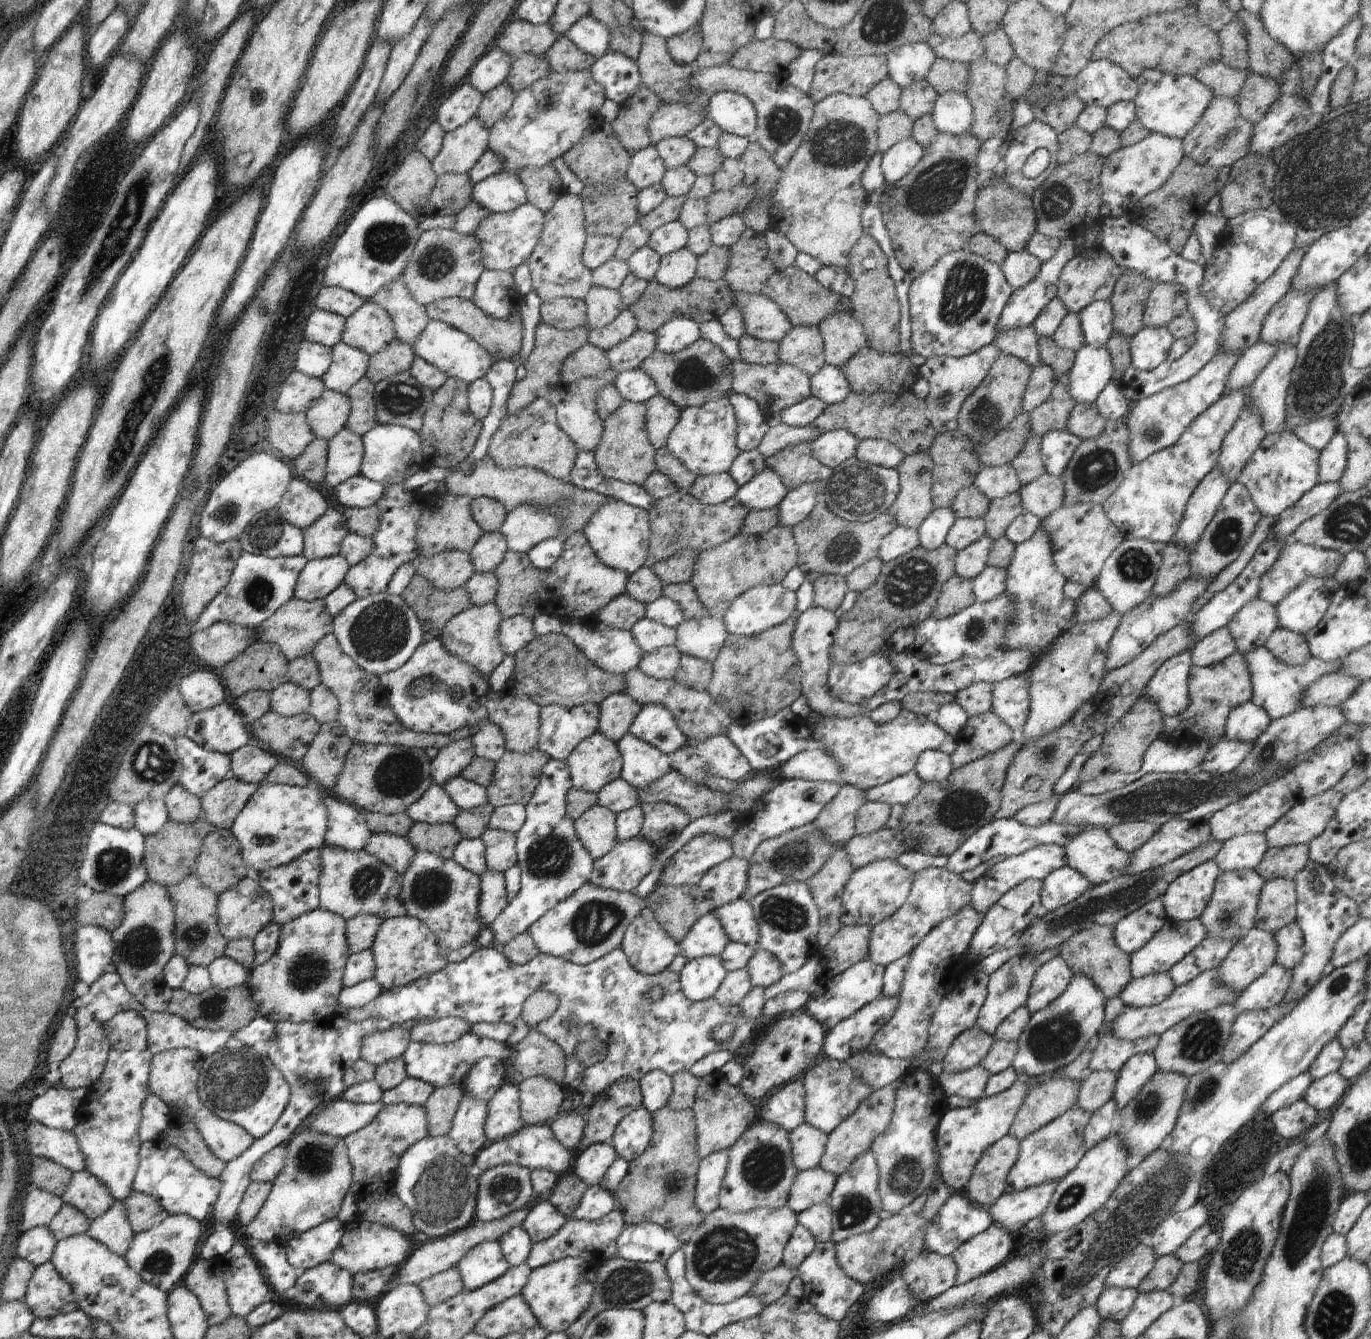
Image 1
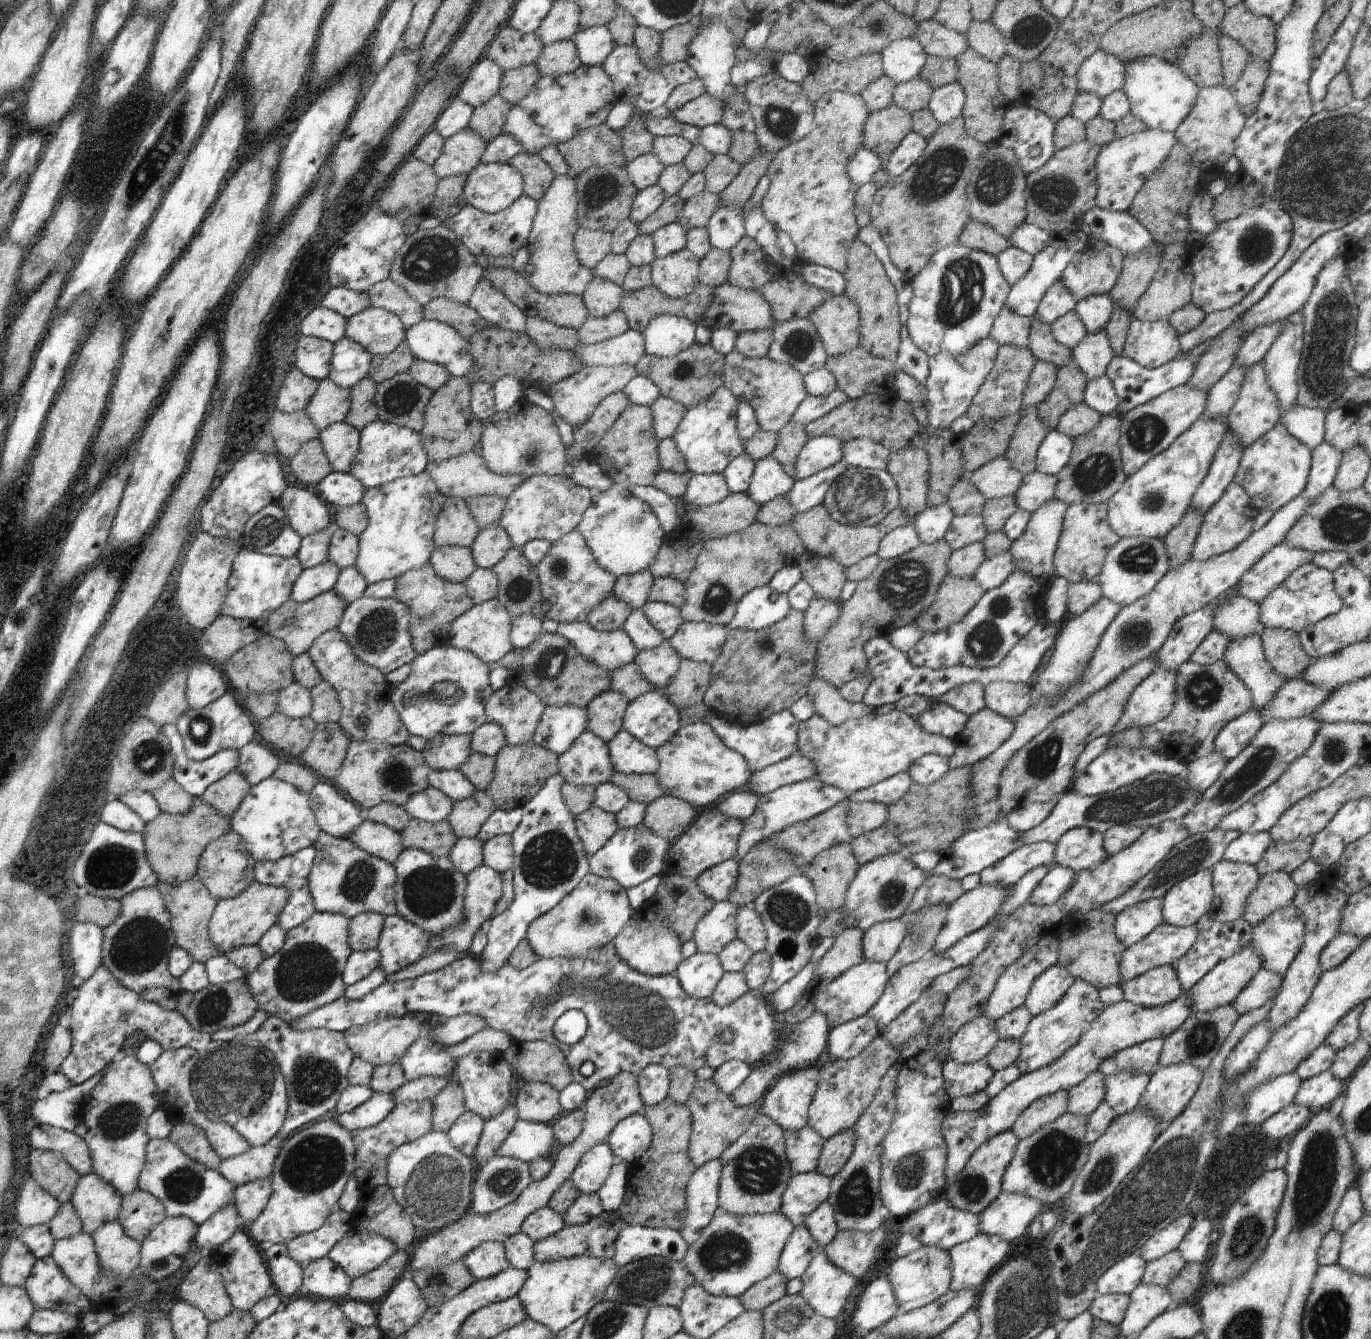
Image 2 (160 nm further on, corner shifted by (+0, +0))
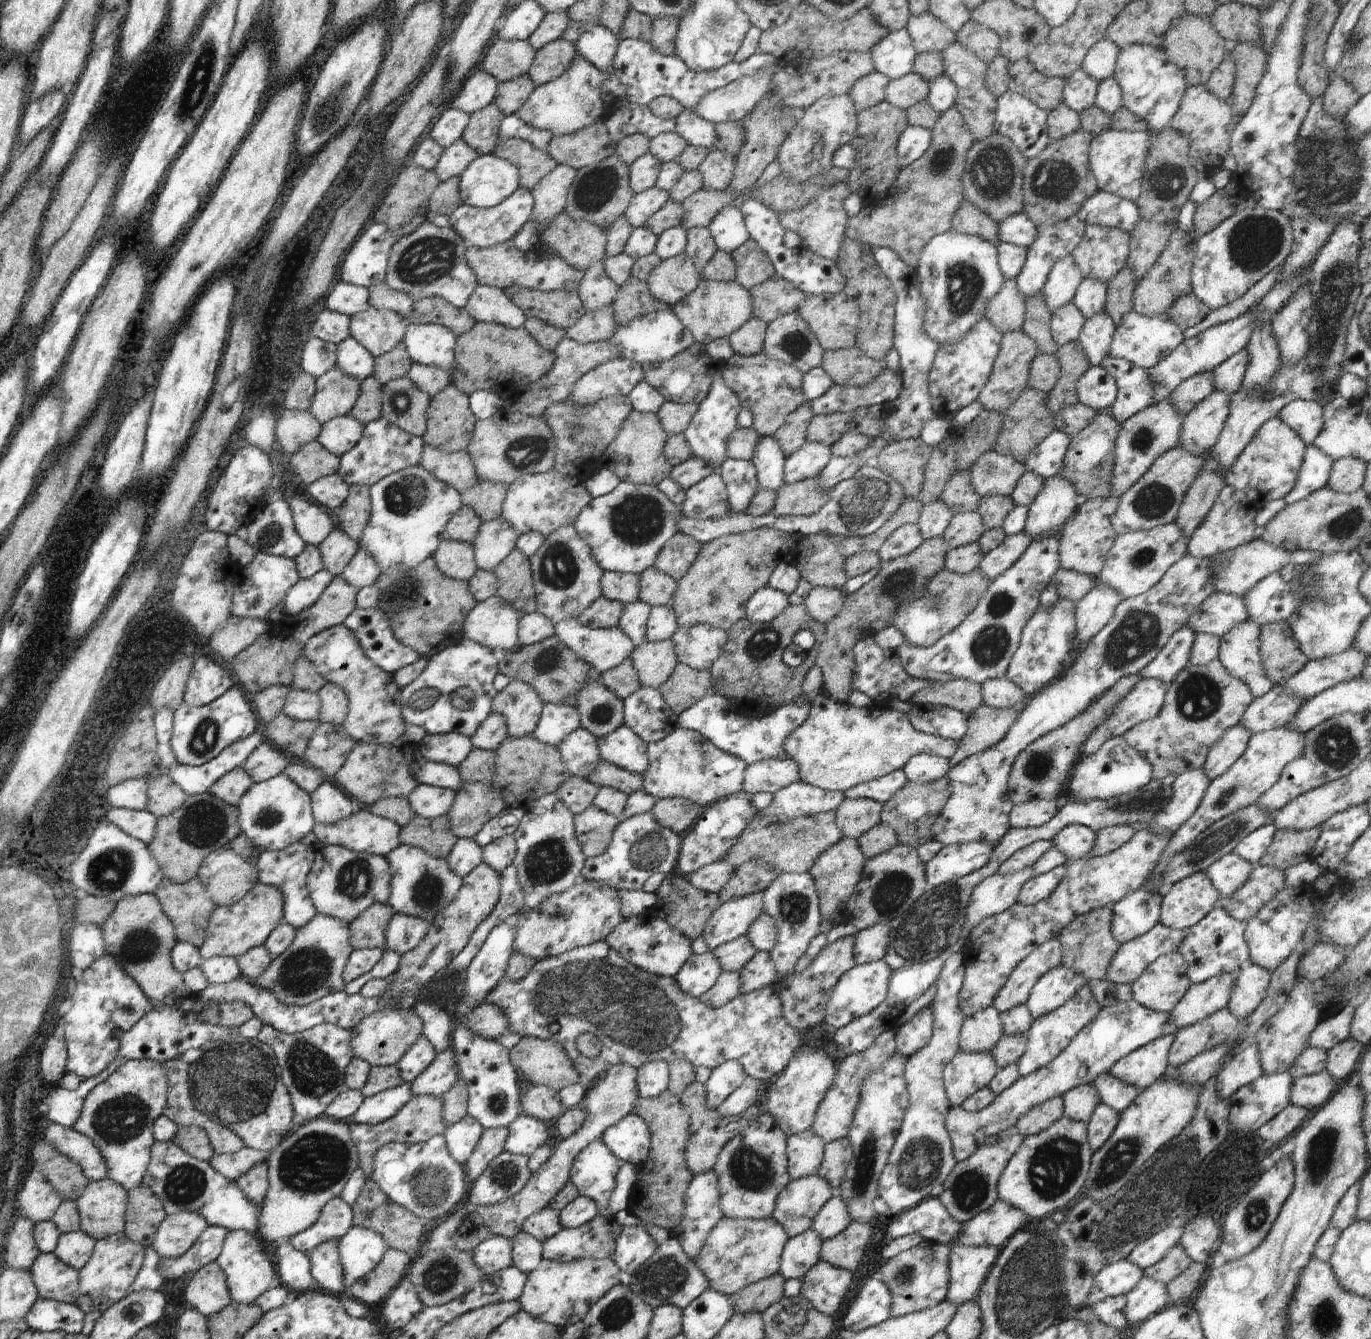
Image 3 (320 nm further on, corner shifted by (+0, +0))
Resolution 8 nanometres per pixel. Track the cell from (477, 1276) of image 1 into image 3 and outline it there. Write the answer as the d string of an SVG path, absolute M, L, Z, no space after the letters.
M494 1235L478 1244L472 1254L483 1274L491 1275L513 1265L512 1249L511 1239Z

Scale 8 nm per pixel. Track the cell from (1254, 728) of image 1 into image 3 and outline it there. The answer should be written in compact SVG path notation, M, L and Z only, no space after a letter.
M1236 725L1226 730L1222 738L1209 748L1202 768L1209 781L1222 776L1238 760L1238 757L1242 756L1251 736L1248 729Z

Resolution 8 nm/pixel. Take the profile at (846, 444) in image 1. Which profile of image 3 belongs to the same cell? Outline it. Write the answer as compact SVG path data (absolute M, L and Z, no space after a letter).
M806 441L794 454L785 457L783 481L790 484L818 477L833 457L828 445Z

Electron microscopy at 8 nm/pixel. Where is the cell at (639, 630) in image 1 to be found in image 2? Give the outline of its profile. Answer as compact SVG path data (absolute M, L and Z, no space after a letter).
M641 608L631 609L631 613L624 621L623 629L628 633L632 644L636 646L638 651L659 647L666 641L665 636L650 624Z

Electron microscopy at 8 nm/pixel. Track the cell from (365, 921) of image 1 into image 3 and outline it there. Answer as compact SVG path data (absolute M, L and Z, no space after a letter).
M374 903L349 924L353 949L386 949L385 932L395 910L388 903Z

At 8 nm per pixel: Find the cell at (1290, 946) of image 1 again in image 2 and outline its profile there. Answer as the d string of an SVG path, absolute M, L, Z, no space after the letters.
M1292 902L1253 926L1250 946L1258 953L1266 970L1283 975L1300 952L1304 933L1302 911Z

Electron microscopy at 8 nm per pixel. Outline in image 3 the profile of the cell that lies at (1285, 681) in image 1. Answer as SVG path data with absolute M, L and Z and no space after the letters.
M1250 619L1231 628L1229 633L1221 636L1219 661L1222 666L1236 678L1246 683L1254 698L1261 697L1274 687L1273 682L1266 676L1261 657L1261 642L1259 626Z

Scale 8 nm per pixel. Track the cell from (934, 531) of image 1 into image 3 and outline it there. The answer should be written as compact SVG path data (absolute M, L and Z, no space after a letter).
M940 500L922 505L917 527L924 540L942 537L955 514Z

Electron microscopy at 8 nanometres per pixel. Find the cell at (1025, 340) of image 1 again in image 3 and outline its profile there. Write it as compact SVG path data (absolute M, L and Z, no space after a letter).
M1004 279L1000 290L987 304L985 317L1002 333L1022 328L1025 319L1025 300L1016 279Z

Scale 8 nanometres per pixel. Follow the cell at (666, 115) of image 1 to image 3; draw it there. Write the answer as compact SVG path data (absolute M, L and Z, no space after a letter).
M758 71L702 97L694 112L704 120L716 123L742 120L766 96L773 76Z

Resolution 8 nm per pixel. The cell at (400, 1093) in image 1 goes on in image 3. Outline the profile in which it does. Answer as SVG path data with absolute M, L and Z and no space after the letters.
M452 1048L438 1053L434 1062L411 1082L414 1095L432 1095L441 1097L448 1092L459 1079L459 1068Z

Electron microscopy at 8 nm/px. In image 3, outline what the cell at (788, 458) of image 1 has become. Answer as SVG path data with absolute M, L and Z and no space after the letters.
M808 402L786 416L784 424L772 435L785 456L794 454L807 440L807 426L815 414Z

